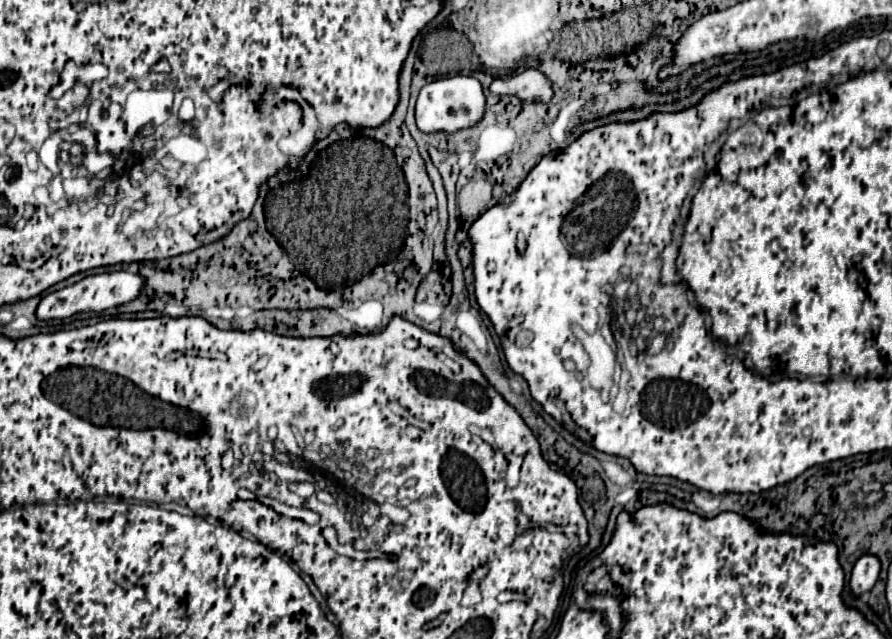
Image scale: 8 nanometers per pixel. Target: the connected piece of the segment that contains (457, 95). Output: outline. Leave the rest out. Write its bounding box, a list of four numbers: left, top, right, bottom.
[415,76,485,132]

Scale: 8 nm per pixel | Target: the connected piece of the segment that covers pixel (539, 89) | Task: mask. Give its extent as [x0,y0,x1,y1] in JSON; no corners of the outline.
[493,68,553,102]

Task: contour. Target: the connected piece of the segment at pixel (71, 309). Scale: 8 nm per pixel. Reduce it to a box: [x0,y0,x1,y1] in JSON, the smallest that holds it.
[37,270,145,320]

